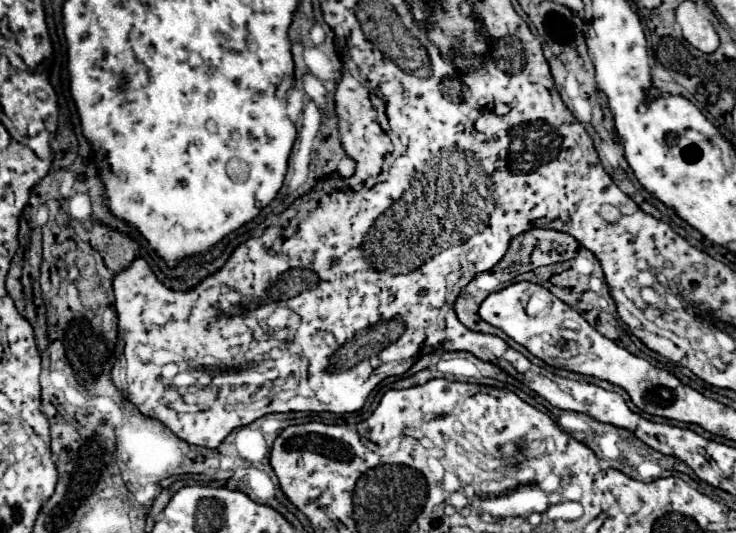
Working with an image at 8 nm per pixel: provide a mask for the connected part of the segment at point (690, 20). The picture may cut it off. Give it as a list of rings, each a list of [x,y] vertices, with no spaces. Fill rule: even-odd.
[[[684,1],[678,5],[676,21],[682,27],[682,35],[684,35],[684,39],[688,39],[688,43],[692,43],[696,49],[700,49],[704,53],[716,51],[716,47],[720,43],[718,33],[714,31],[714,25],[698,13],[698,9],[692,1]]]

